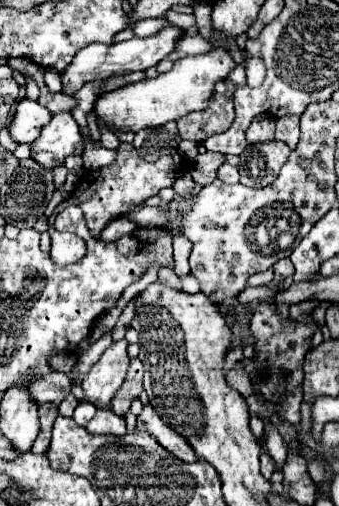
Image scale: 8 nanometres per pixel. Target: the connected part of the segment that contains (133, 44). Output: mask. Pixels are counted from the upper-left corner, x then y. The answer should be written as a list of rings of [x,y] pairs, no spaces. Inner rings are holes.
[[[169,23],[167,27],[163,27],[161,31],[157,31],[151,37],[143,37],[143,39],[133,37],[129,41],[121,41],[121,43],[113,43],[113,45],[103,45],[103,43],[87,45],[75,55],[73,63],[61,73],[63,93],[73,95],[83,83],[93,81],[93,79],[107,79],[111,75],[127,75],[133,71],[145,71],[149,67],[155,67],[161,59],[165,59],[175,49],[175,43],[179,41],[181,35],[183,35],[183,29]]]

